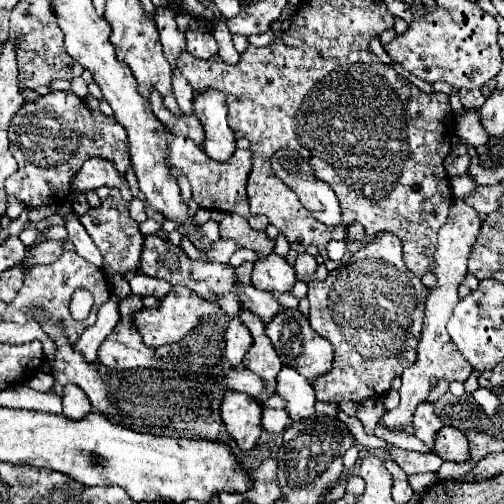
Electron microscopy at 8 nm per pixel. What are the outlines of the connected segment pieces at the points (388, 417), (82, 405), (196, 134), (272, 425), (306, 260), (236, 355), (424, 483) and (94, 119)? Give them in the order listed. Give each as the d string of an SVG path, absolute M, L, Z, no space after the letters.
M454 200L452 206L450 206L450 214L448 214L446 224L438 230L436 270L434 270L434 274L438 278L438 286L430 290L428 300L426 300L426 316L424 316L422 338L420 338L420 344L418 344L418 360L414 362L414 366L406 368L402 372L402 386L398 390L398 394L400 394L398 408L388 410L382 416L382 424L388 430L402 432L402 426L412 424L416 406L430 396L432 378L444 378L448 382L452 382L452 380L464 382L472 372L472 366L468 364L468 360L464 360L464 356L458 352L456 344L450 340L450 336L446 332L446 324L452 316L454 306L458 304L458 286L462 284L462 280L468 274L466 260L470 256L470 248L476 242L478 232L480 232L478 212L474 208L468 208L468 204L464 204L464 200Z
M74 384L64 386L62 404L64 404L64 416L68 416L70 420L82 420L92 412L92 404L88 396Z
M152 90L150 92L150 104L152 104L152 112L156 114L156 118L172 132L172 134L182 134L182 136L188 136L192 140L198 140L198 138L204 138L202 136L202 124L200 120L194 116L194 114L174 114L174 112L168 112L168 108L164 108L164 98Z
M264 408L262 410L262 426L268 432L280 434L280 432L284 432L284 428L288 428L288 424L290 424L288 412L284 412L284 410L272 410L272 408Z
M298 254L296 258L296 264L294 264L294 270L296 270L296 276L298 278L308 278L308 276L314 276L316 274L316 268L318 268L318 262L312 254Z
M236 318L230 320L228 330L226 330L226 360L230 366L238 366L246 354L246 350L252 346L252 336L246 330L246 326L242 322L238 322Z
M428 472L428 474L412 474L408 476L410 486L414 486L414 492L424 492L426 488L430 488L432 484L438 482L438 474L436 472Z
M72 90L48 92L46 96L40 96L40 100L36 102L24 102L10 122L10 136L18 136L18 142L10 146L18 170L5 182L5 189L10 197L17 199L28 208L36 208L44 204L60 206L68 198L68 182L72 182L72 176L82 166L82 162L92 156L108 158L110 162L114 162L120 174L124 174L130 166L128 136L124 128L114 118L104 116L102 112L88 110L84 100L78 98Z

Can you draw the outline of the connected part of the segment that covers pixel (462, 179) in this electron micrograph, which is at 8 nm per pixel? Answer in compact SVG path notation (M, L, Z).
M464 172L460 176L452 176L450 178L450 186L452 186L452 194L456 198L464 198L464 196L472 196L472 192L476 192L478 184L474 182L474 178L470 176L470 172Z

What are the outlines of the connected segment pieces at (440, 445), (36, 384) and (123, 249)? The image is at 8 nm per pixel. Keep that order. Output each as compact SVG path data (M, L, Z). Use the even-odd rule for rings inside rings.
M444 426L438 434L436 434L436 448L434 452L444 458L444 460L454 460L454 462L464 462L470 458L468 454L468 440L466 436L452 428L452 426Z
M38 372L32 380L28 380L26 382L30 388L34 388L34 390L38 390L38 392L48 392L50 388L54 386L54 378L48 374L42 374L42 372Z
M112 190L110 196L98 208L90 208L86 214L82 214L80 222L86 228L86 232L90 234L90 238L94 240L94 244L98 246L98 250L102 252L104 256L102 270L108 276L116 276L116 274L132 276L138 272L140 256L144 248L144 234L140 232L138 222L130 216L128 202L120 196L120 190ZM94 220L98 220L98 224L94 224Z

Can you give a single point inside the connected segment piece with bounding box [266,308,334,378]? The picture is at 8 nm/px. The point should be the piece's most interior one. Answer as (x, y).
(297, 344)

